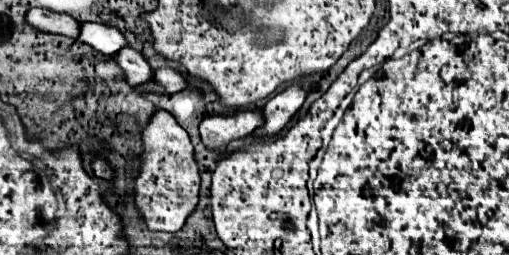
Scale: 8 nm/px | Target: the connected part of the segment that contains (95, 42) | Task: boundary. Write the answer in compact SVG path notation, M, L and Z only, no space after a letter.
M82 22L78 40L106 56L112 56L112 54L116 54L116 50L120 50L120 46L126 46L126 40L118 28L106 26L106 24L96 24L96 22Z

